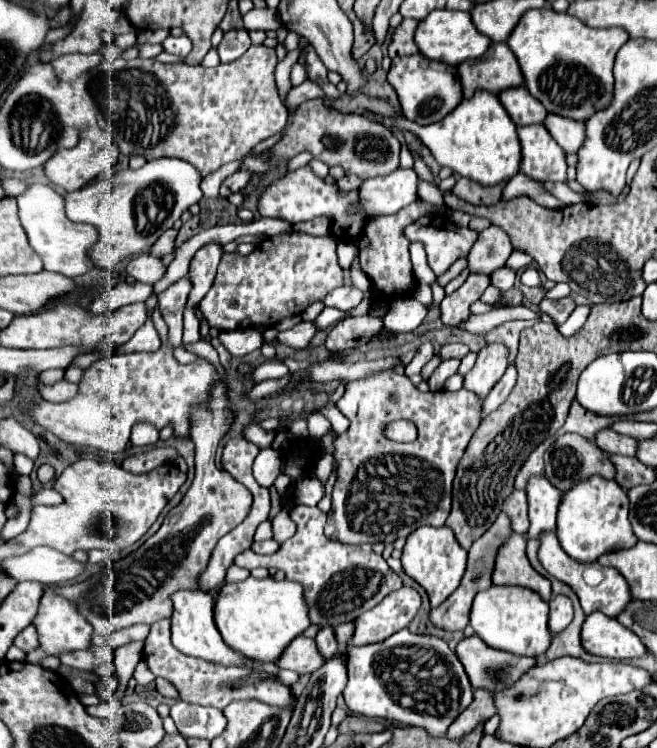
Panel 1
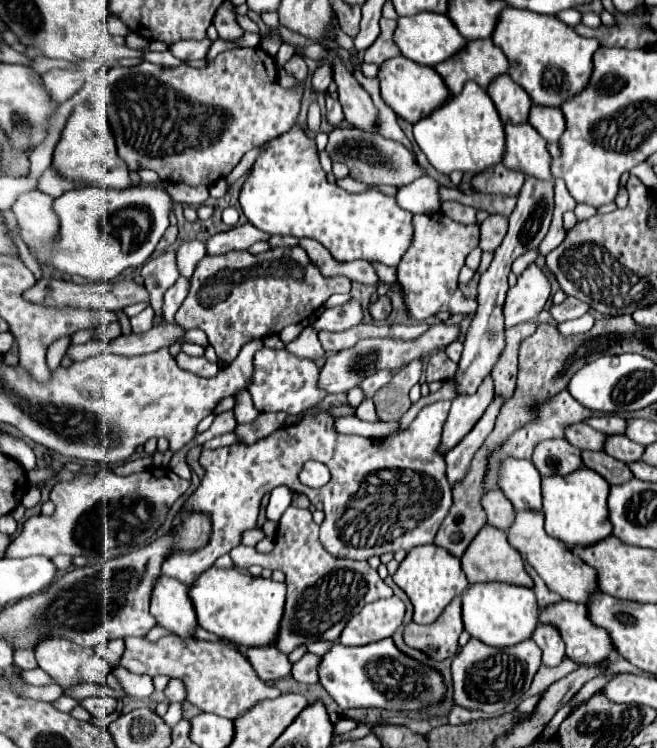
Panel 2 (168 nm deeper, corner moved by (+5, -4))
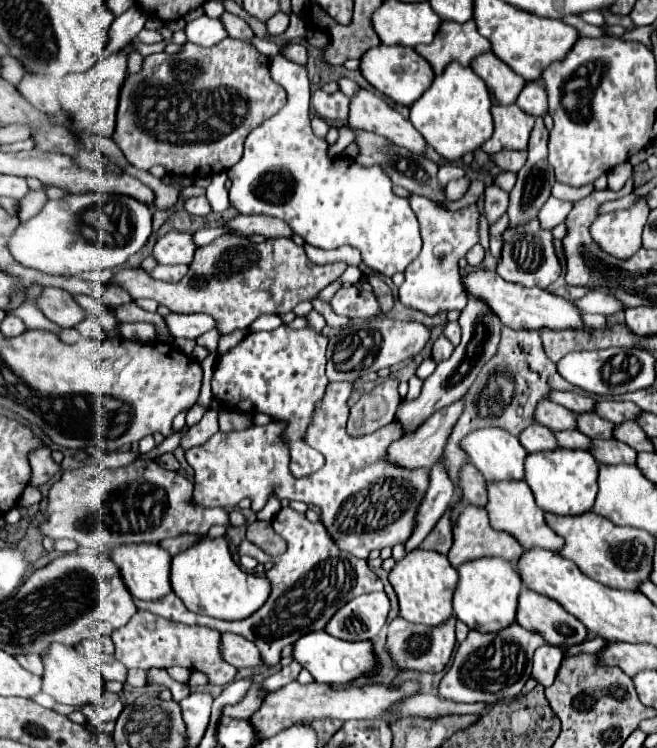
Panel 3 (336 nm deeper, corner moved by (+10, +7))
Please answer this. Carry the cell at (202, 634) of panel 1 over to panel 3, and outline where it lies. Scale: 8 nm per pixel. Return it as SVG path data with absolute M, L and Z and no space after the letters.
M132 543L132 545L118 545L110 549L102 549L106 557L112 557L112 561L120 567L120 573L124 577L124 583L128 591L140 599L140 601L158 601L172 593L170 585L170 561L172 557L158 547L156 543Z

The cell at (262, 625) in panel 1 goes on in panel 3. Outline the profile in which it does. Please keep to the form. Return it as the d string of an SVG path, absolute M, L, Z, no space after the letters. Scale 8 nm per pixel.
M204 537L192 549L186 549L172 559L170 583L172 591L192 613L224 621L240 621L244 617L250 617L266 603L272 589L266 577L246 573L232 561L226 539L210 541L208 537Z

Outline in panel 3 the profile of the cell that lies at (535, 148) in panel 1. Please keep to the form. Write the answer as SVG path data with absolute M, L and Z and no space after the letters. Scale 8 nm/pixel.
M494 105L492 107L494 117L494 135L482 145L482 151L486 153L498 153L502 149L514 149L514 151L526 151L528 137L534 129L534 117L524 113L518 105Z

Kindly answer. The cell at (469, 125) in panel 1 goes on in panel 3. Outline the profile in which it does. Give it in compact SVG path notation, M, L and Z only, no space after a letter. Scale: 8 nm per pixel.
M450 63L442 75L434 79L430 89L410 107L410 123L424 141L446 161L458 161L464 153L480 149L492 135L492 99L484 81L460 63Z

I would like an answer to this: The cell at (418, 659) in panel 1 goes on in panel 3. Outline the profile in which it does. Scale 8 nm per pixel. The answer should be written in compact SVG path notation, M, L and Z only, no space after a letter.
M324 631L306 633L294 643L294 659L312 673L312 677L326 685L346 685L358 677L370 677L380 667L372 641L340 641Z

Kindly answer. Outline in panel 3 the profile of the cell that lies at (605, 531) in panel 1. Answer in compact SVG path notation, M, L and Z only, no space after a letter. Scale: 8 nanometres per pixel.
M554 449L546 453L530 453L526 457L526 477L524 481L534 493L536 505L554 515L582 515L592 511L594 497L598 491L598 463L592 453L582 449Z

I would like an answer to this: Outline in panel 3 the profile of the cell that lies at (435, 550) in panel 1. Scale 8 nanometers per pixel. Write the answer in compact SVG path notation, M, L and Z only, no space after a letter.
M426 549L408 551L402 561L394 565L388 573L388 579L400 601L400 615L406 621L420 625L440 625L448 617L452 617L452 595L458 585L458 571L450 565L448 557L442 553L432 553Z

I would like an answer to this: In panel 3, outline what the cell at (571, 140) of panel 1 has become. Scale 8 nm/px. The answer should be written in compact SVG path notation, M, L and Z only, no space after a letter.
M540 81L526 83L516 105L532 117L544 117L548 113L548 99L544 93L544 85Z

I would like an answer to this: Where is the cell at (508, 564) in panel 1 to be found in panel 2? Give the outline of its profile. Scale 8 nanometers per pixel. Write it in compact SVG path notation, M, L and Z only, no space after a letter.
M485 524L477 536L471 540L467 546L465 554L461 556L461 568L469 580L469 584L477 582L509 582L509 584L519 584L519 586L533 586L533 580L523 568L523 558L521 554L507 542L507 536L503 530L497 530L489 524Z

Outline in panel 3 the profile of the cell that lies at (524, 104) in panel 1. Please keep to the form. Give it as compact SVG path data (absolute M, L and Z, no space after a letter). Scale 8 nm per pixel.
M484 53L472 61L472 69L484 79L494 105L512 105L522 93L526 81L516 75L504 61L500 61L494 53Z

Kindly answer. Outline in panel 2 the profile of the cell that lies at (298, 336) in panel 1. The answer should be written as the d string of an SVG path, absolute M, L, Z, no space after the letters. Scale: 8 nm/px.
M351 300L347 304L335 306L335 308L327 308L315 322L315 330L331 330L331 332L339 332L339 330L349 330L357 324L363 322L363 308L359 304L359 300Z

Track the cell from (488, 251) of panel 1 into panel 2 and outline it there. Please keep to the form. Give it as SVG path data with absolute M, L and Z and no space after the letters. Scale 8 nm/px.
M489 214L489 218L481 224L481 242L479 248L485 250L495 250L501 240L507 234L507 218L503 214Z

